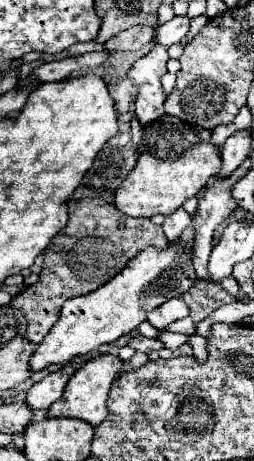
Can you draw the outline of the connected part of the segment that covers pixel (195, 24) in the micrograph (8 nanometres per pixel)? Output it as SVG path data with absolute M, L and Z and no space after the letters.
M197 16L197 18L191 18L189 31L181 42L186 44L189 40L192 40L194 36L201 31L201 28L203 28L203 24L205 24L205 22L207 22L207 16Z

